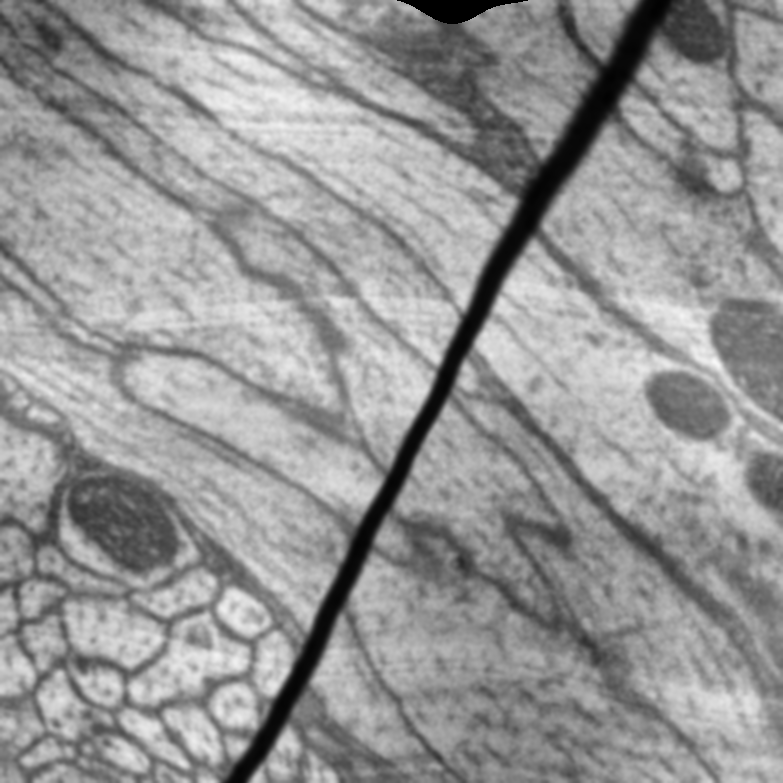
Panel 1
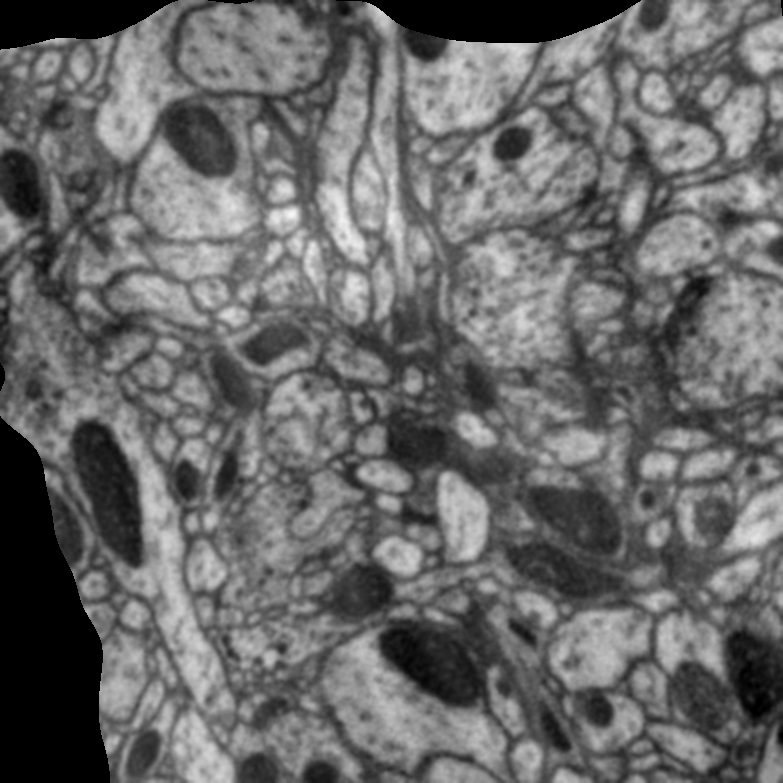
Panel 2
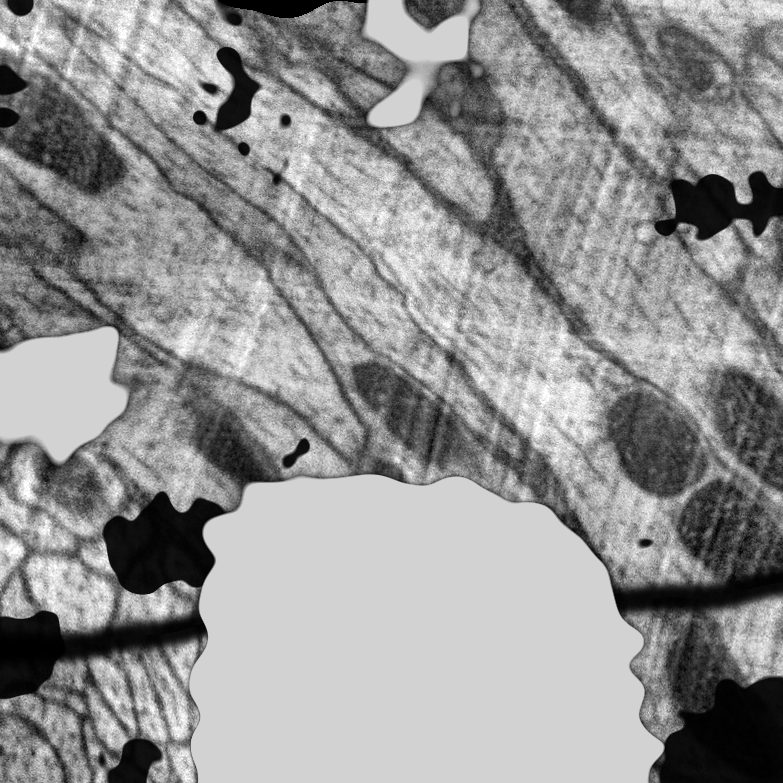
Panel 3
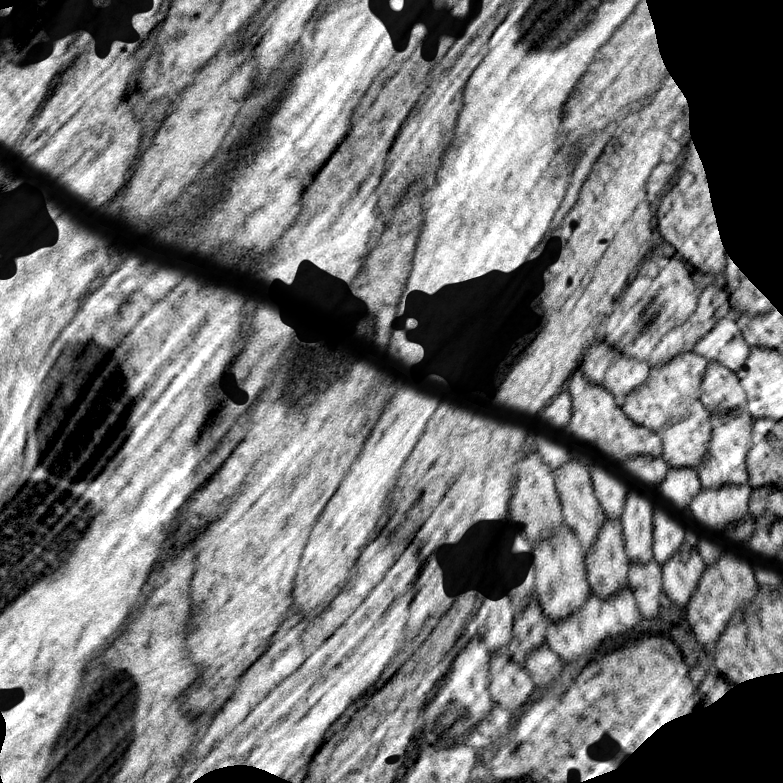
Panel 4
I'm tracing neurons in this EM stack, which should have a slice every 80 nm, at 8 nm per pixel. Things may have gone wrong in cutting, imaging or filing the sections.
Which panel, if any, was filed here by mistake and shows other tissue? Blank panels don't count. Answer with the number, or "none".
2

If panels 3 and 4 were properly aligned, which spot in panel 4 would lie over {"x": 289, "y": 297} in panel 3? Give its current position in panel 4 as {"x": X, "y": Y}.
{"x": 422, "y": 212}

